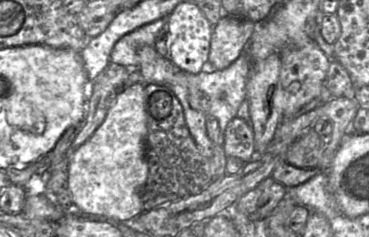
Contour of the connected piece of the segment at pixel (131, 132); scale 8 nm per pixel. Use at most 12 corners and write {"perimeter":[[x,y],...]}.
{"perimeter":[[144,84],[119,92],[69,159],[84,213],[145,212]]}

